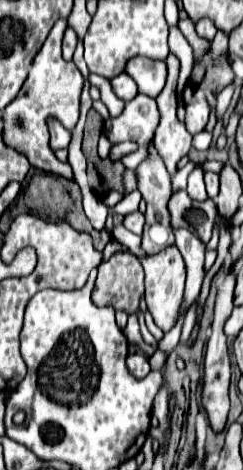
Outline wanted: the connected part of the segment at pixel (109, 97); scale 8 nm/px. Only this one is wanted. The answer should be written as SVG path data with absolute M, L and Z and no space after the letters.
M97 74L89 75L90 83L98 83L98 88L100 91L100 99L107 105L107 109L109 109L109 113L111 113L111 117L115 117L115 115L119 115L119 111L123 111L123 107L125 107L125 103L111 91L110 81L102 76Z

